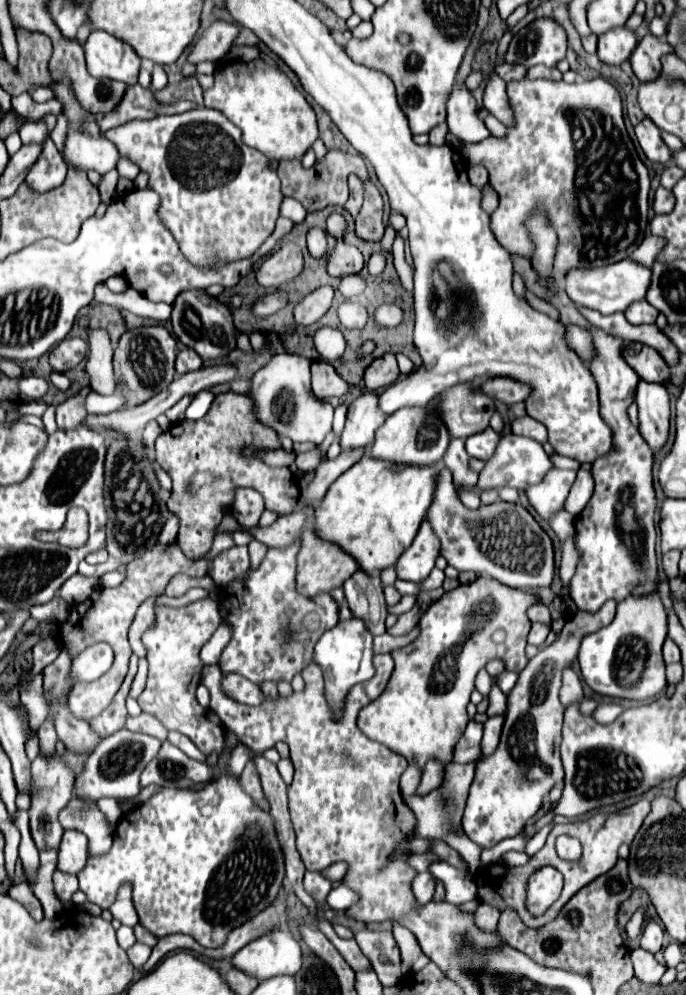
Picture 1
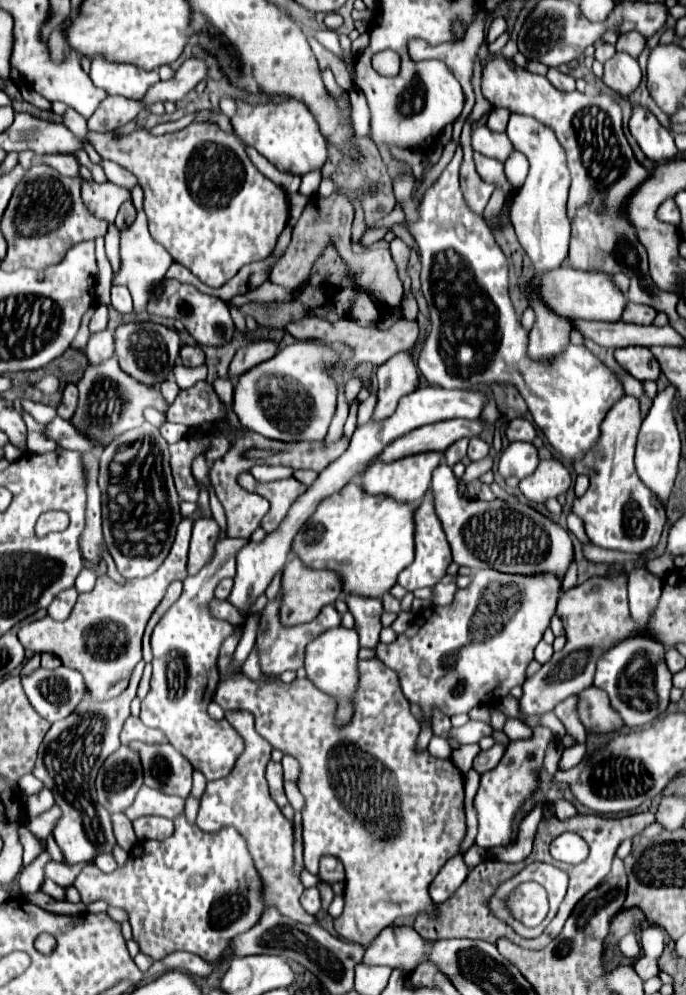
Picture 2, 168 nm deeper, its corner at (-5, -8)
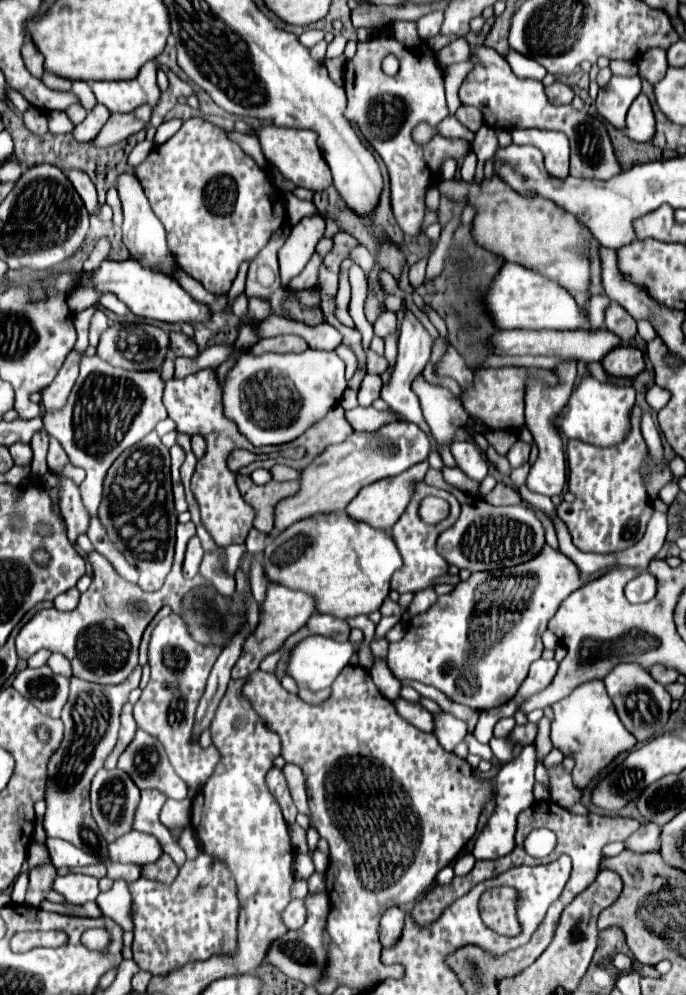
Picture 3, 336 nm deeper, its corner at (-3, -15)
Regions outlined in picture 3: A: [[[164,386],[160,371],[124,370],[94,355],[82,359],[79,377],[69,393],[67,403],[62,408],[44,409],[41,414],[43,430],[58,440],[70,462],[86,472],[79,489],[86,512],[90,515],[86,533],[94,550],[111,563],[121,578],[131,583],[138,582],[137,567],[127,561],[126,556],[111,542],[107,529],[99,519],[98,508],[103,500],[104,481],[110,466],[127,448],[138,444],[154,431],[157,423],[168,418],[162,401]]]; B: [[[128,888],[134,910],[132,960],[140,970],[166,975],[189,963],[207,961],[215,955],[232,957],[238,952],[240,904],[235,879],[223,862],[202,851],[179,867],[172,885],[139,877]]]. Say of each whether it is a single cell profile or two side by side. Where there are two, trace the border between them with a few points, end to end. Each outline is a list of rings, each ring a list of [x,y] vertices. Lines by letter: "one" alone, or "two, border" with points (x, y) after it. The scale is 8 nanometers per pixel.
A: one
B: one

